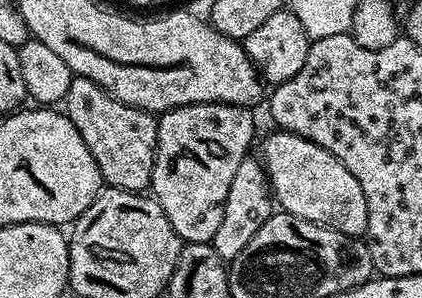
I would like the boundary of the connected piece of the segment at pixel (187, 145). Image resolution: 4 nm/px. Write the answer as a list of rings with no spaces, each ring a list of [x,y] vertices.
[[[204,102],[194,106],[180,106],[166,110],[157,118],[157,155],[153,161],[152,197],[163,208],[171,228],[180,236],[182,243],[212,243],[215,228],[223,216],[227,200],[227,188],[235,176],[235,168],[250,153],[249,145],[253,142],[252,109],[244,106],[232,106],[222,102]]]

